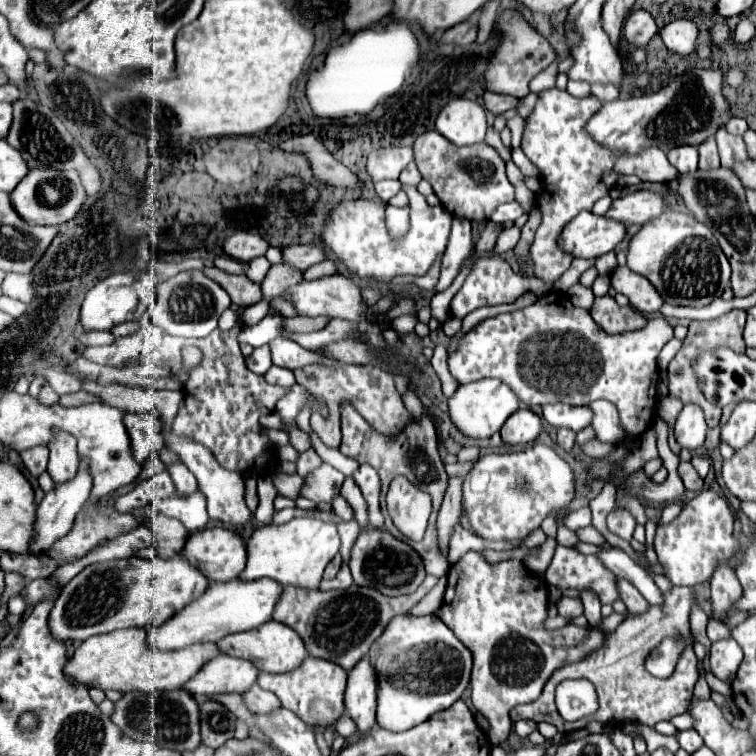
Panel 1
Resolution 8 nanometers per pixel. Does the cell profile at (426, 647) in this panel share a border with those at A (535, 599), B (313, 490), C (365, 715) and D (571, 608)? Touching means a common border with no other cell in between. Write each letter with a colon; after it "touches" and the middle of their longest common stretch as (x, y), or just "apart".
A: touches (461, 643)
B: apart
C: touches (376, 688)
D: apart

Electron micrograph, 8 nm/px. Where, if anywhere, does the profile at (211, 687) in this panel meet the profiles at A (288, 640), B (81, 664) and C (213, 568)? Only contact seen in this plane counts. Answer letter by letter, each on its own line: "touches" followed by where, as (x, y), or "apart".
A: touches (242, 658)
B: touches (199, 669)
C: apart

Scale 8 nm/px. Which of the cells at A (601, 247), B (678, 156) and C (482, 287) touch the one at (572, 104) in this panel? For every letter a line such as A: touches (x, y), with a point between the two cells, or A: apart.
A: touches (563, 228)
B: touches (671, 164)
C: touches (543, 281)

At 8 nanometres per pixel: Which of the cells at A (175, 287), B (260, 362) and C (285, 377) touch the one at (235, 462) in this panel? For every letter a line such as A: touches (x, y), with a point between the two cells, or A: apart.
A: touches (209, 334)
B: touches (250, 369)
C: touches (275, 383)

